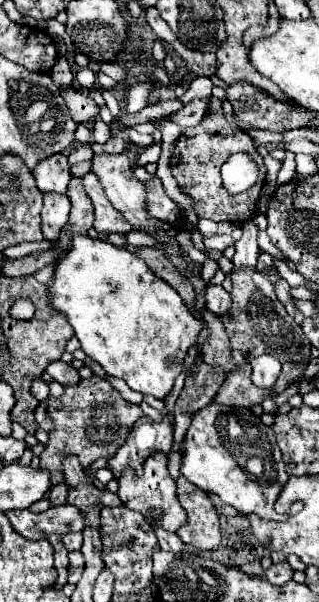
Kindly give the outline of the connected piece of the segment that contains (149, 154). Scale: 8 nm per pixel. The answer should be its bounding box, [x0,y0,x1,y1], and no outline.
[138,142,162,166]

